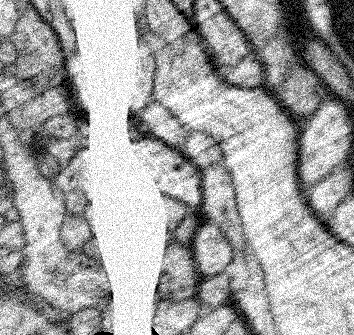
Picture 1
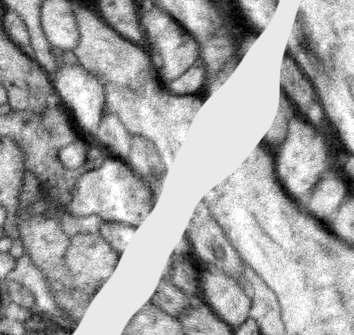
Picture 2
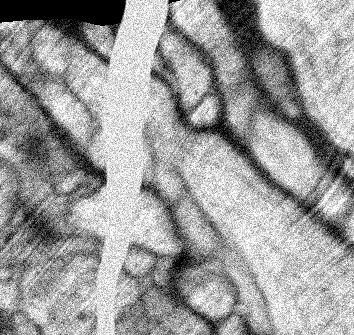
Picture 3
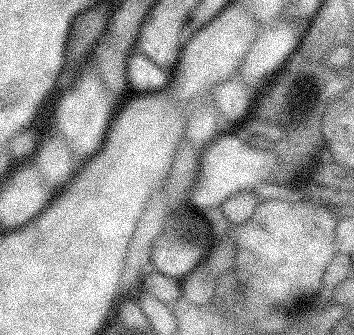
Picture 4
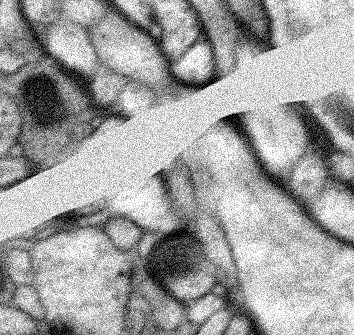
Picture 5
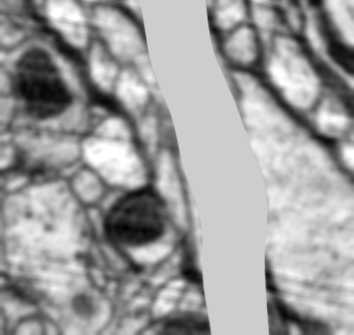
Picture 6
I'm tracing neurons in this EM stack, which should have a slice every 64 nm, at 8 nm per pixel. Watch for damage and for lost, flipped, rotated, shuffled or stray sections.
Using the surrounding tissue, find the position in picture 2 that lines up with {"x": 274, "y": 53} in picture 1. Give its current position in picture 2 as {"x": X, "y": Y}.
{"x": 217, "y": 59}

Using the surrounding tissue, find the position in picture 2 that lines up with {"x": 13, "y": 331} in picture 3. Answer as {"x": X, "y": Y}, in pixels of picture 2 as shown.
{"x": 7, "y": 299}

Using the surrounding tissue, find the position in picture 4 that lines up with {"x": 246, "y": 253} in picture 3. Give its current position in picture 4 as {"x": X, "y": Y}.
{"x": 137, "y": 213}

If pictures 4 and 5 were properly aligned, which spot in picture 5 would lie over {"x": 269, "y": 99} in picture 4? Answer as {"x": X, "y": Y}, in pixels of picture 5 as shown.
{"x": 71, "y": 95}

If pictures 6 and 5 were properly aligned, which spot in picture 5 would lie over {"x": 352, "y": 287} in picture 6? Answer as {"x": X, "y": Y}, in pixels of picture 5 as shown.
{"x": 353, "y": 322}

